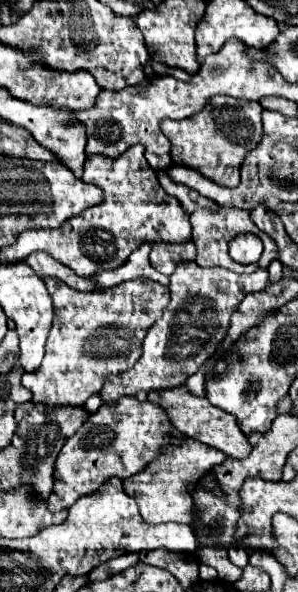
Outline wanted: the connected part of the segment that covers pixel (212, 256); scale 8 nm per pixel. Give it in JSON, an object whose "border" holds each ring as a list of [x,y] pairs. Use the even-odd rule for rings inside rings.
{"border":[[[217,207],[217,211],[209,211],[209,209],[197,209],[193,215],[191,215],[191,227],[193,227],[193,243],[197,245],[197,263],[199,267],[225,267],[229,271],[235,271],[235,273],[253,273],[257,271],[259,267],[269,267],[271,261],[279,259],[279,251],[277,251],[277,245],[275,241],[265,235],[263,231],[259,231],[257,227],[253,227],[251,219],[249,219],[249,211],[237,211],[235,207]],[[239,233],[255,233],[257,237],[261,237],[265,249],[263,249],[263,255],[257,263],[251,263],[251,265],[241,265],[241,263],[235,263],[231,257],[229,257],[229,251],[227,251],[227,245],[233,237],[237,237]]]}

